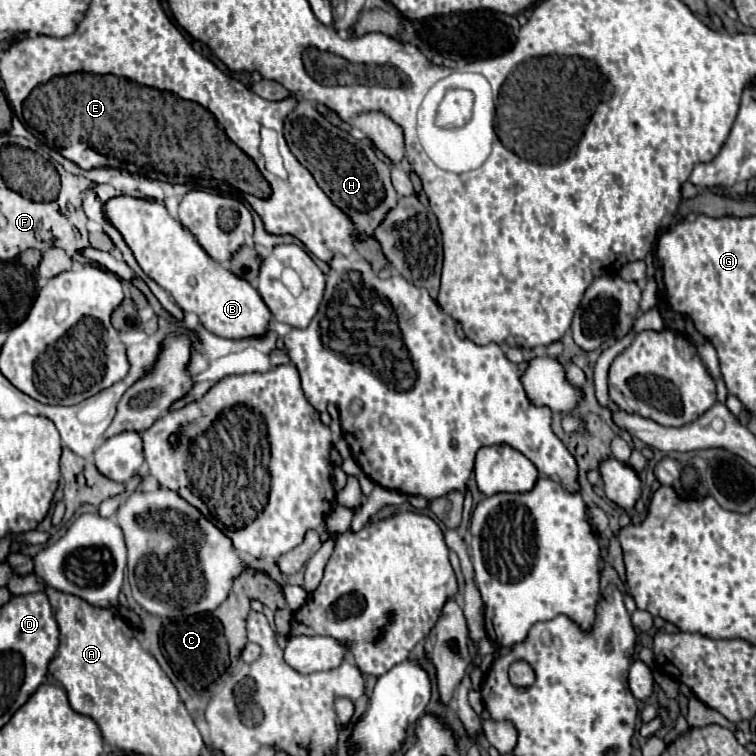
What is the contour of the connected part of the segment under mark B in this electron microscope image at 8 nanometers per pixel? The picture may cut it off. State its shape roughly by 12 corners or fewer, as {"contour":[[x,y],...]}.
{"contour":[[162,203],[102,205],[142,271],[230,339],[264,335],[260,293]]}

